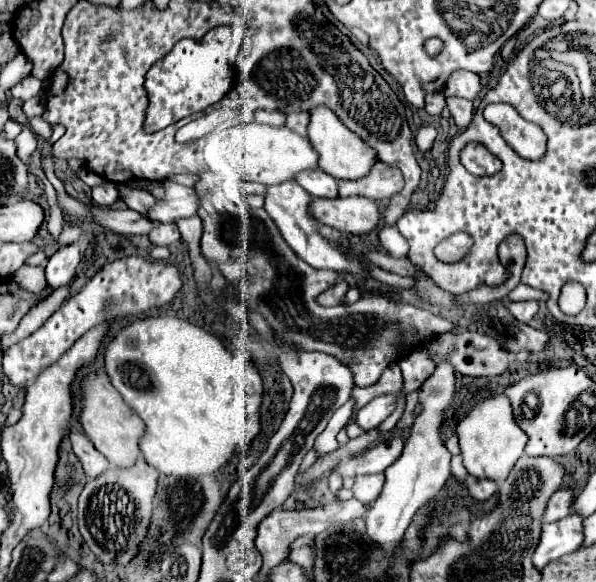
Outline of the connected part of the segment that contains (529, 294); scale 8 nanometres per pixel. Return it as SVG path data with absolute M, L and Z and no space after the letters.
M519 284L519 286L517 286L515 290L511 290L509 296L507 296L507 300L547 300L547 298L549 298L547 292L535 290L535 288L527 286L527 284Z

